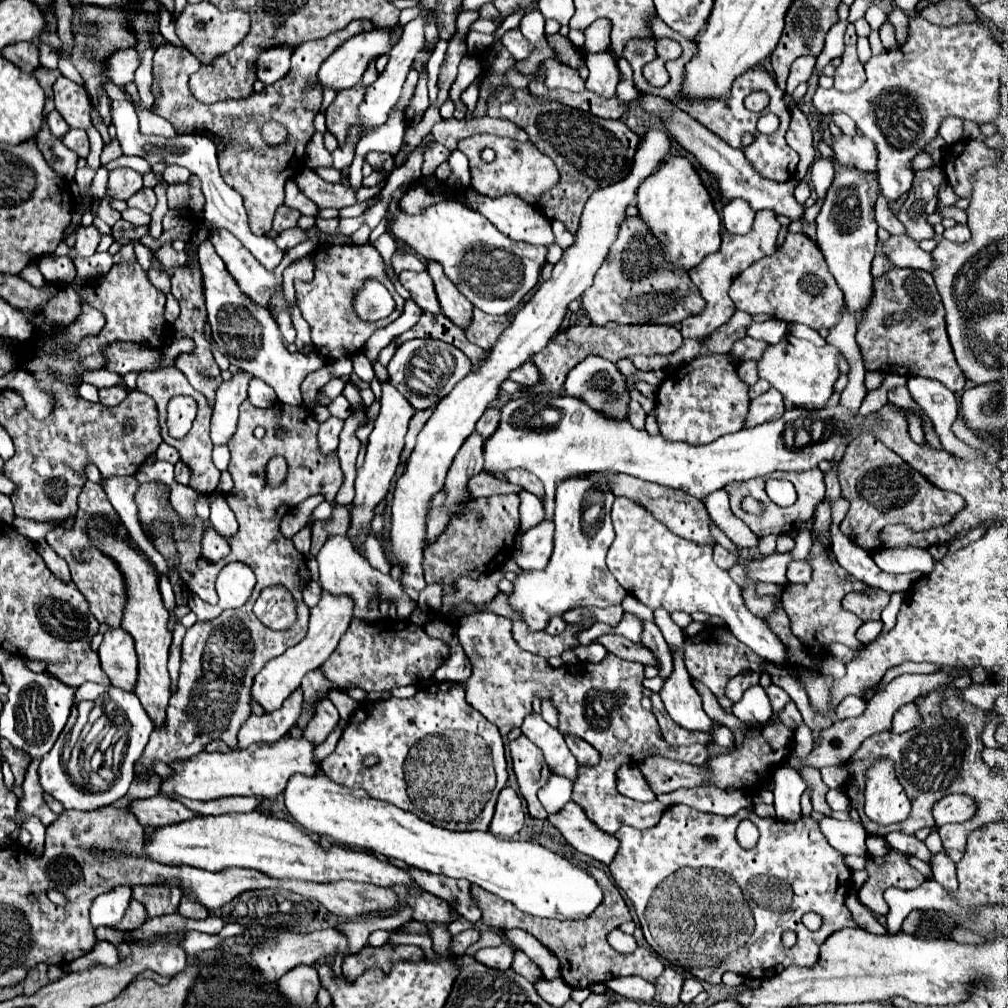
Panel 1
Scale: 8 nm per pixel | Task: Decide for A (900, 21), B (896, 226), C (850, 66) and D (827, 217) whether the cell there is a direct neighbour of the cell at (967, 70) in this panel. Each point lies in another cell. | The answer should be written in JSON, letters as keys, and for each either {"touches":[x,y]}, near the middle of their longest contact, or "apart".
{"A":{"touches":[905,29]},"B":{"touches":[884,196]},"C":{"touches":[857,88]},"D":{"touches":[877,181]}}

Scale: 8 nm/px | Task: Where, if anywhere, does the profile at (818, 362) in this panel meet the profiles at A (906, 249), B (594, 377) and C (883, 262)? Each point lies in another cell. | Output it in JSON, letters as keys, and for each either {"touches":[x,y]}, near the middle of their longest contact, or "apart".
{"A":"apart","B":"apart","C":"apart"}

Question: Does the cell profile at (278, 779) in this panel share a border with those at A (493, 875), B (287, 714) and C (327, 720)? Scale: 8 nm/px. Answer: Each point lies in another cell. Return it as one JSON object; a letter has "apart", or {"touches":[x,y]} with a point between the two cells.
{"A":{"touches":[296,773]},"B":{"touches":[259,743]},"C":{"touches":[308,741]}}

